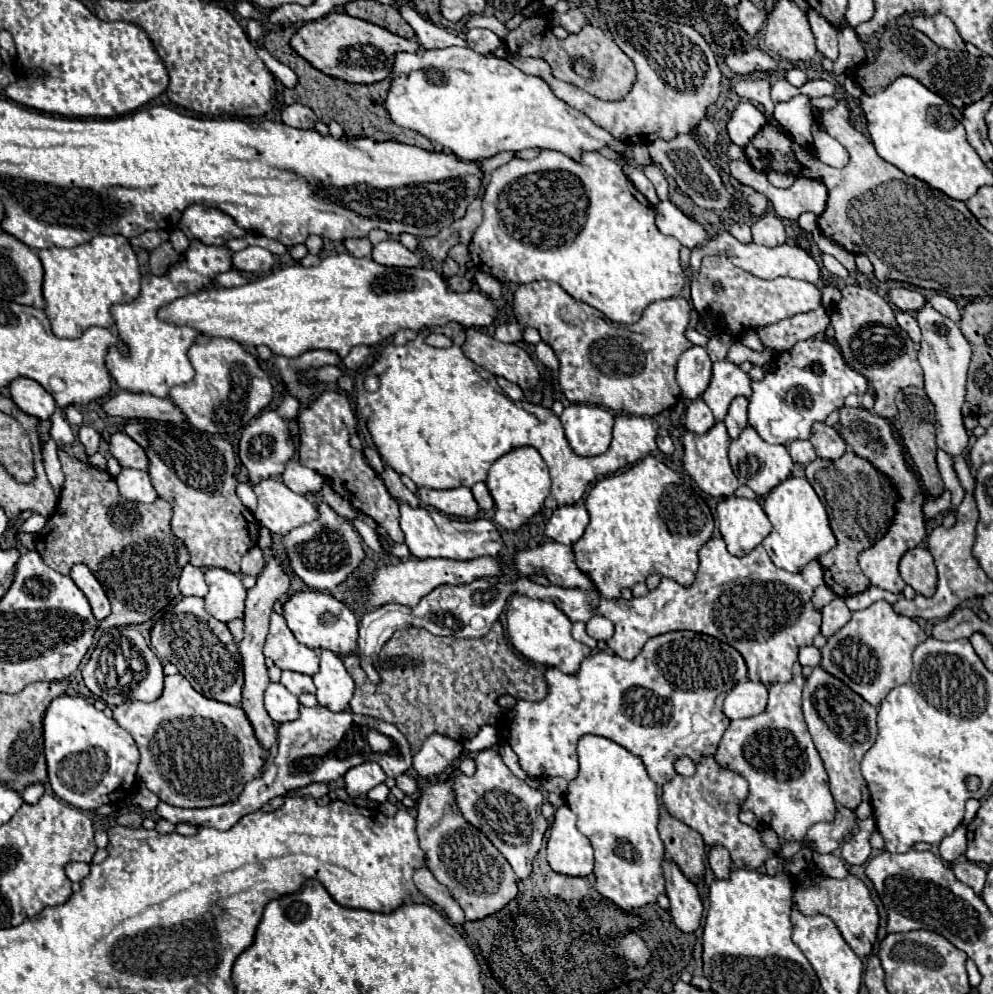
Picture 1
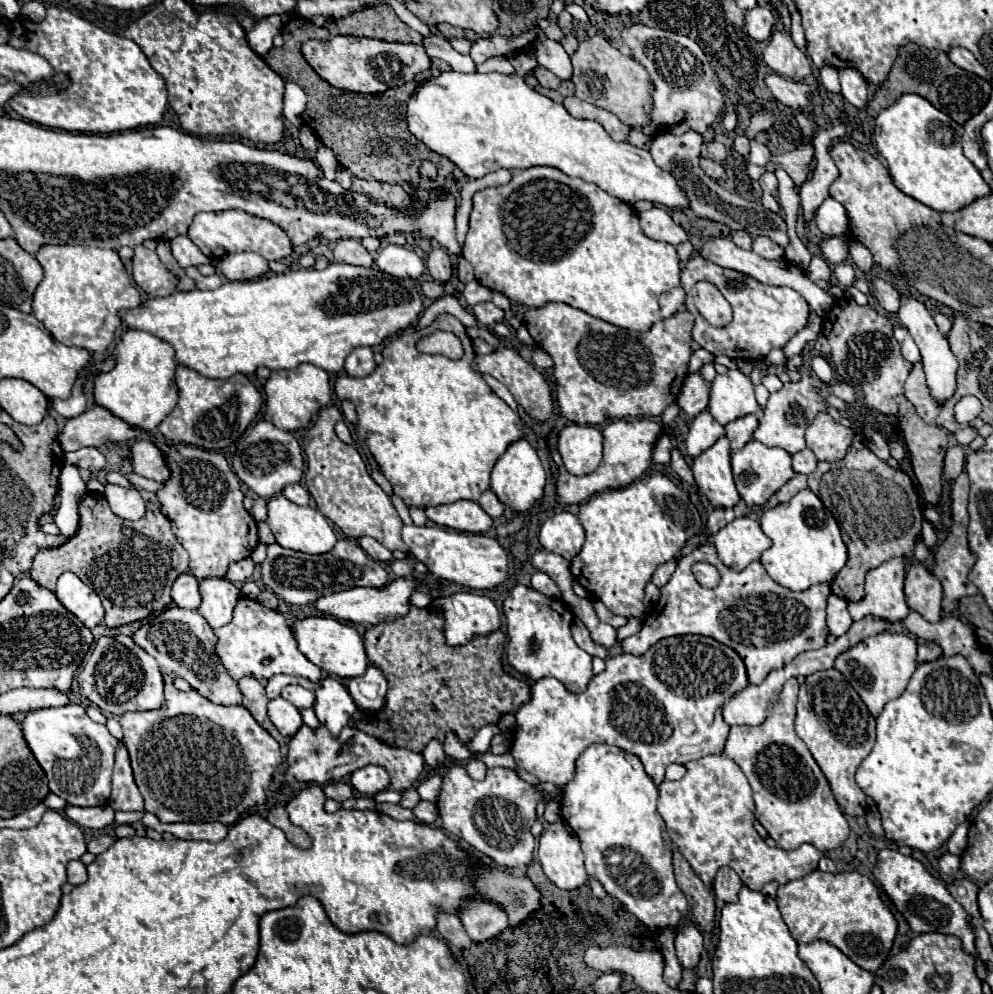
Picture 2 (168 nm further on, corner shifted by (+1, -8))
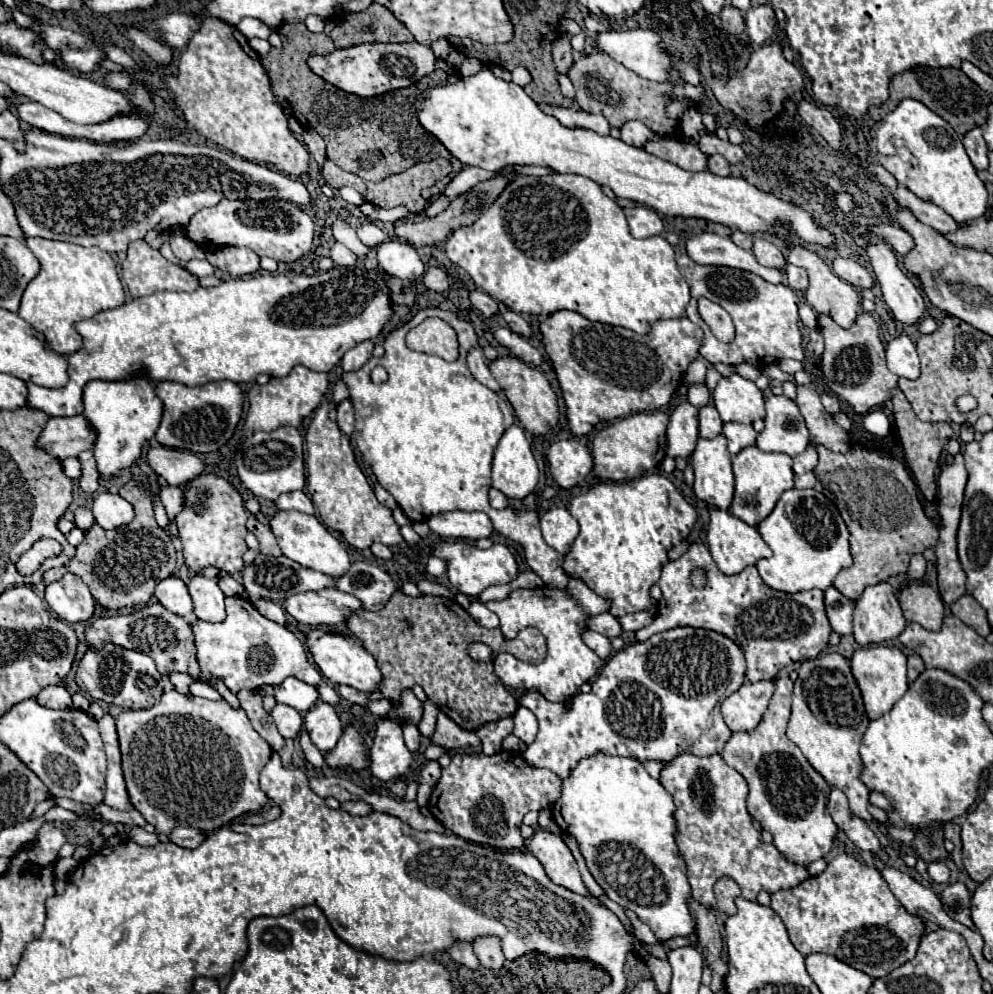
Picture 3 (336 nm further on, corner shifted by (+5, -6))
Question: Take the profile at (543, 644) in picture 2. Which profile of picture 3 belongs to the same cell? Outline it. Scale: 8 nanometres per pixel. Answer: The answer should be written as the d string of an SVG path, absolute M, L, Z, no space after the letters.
M571 578L563 590L555 588L533 588L533 590L513 590L505 600L487 602L487 608L495 612L501 620L501 632L505 640L515 638L523 628L537 628L547 640L547 658L541 664L525 664L513 654L499 654L493 662L495 674L507 688L513 690L535 690L551 702L563 702L567 696L579 694L579 688L589 682L601 668L603 660L583 642L583 630L587 630L587 620L601 612L607 612L611 602L597 596L587 588L585 582Z

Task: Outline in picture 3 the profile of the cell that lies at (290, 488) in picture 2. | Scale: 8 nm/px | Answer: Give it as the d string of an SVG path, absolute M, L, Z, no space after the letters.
M301 490L281 494L275 500L275 508L277 510L299 510L303 514L315 514L315 506L313 506L311 498L305 492L301 492Z

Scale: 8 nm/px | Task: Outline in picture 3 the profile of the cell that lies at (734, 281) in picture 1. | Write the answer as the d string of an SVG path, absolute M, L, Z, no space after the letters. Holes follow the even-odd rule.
M687 254L677 258L679 272L687 280L691 288L691 302L687 306L687 318L695 324L701 326L705 332L703 346L699 354L709 362L709 364L751 364L755 368L765 368L769 364L775 364L783 358L793 358L793 360L803 360L803 336L799 328L799 314L797 314L797 294L783 284L771 284L757 274L745 272L745 270L735 270L735 268L725 268L725 266L701 266L695 264ZM699 298L709 298L711 302L723 306L729 316L733 318L733 324L737 328L737 336L731 344L719 342L709 326L703 322L703 318L697 312L697 300Z

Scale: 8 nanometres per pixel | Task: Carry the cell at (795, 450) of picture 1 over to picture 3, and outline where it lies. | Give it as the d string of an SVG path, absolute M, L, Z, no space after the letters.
M809 444L805 452L801 452L799 456L793 458L793 472L795 472L797 476L813 470L815 466L817 466L817 450L815 450L813 444Z

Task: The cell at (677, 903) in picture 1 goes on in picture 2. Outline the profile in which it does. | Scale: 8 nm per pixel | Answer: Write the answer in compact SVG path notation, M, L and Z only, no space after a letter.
M689 920L677 928L675 950L677 950L677 958L679 958L681 966L697 970L697 962L699 962L699 956L703 950L703 936L695 922Z

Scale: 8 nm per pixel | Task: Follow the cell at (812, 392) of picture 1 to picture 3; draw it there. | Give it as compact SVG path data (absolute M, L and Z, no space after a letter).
M771 396L765 400L765 408L765 430L757 436L757 448L789 456L801 454L811 444L811 438L797 404L785 396Z

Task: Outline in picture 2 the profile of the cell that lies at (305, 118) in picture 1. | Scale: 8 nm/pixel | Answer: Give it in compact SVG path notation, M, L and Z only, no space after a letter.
M305 124L299 128L299 142L301 142L301 146L305 148L305 150L309 150L309 152L315 152L317 150L317 146L319 146L319 138L311 132L311 128L307 128Z

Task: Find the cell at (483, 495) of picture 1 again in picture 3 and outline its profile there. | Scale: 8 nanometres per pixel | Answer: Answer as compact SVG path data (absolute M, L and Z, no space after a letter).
M495 488L489 490L489 502L491 502L491 506L497 508L497 510L503 510L503 508L509 506L509 504L507 504L507 496L505 496L501 490L495 490Z

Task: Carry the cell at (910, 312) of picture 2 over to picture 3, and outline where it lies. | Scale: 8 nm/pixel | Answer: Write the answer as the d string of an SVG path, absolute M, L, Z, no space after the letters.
M873 240L865 246L865 254L871 260L885 304L891 308L899 322L909 326L915 324L925 310L923 296L897 266L897 256L893 248L883 240Z

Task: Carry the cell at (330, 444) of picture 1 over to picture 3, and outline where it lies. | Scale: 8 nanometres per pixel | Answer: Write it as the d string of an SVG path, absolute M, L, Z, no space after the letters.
M323 402L309 424L309 430L305 434L307 442L307 490L311 494L311 500L319 512L321 522L337 530L345 536L345 540L355 548L369 548L375 542L381 542L385 546L397 546L403 542L403 536L399 534L399 526L393 520L393 514L389 508L381 506L359 470L355 462L353 448L347 440L347 436L341 438L341 430L333 420L329 420L331 404Z

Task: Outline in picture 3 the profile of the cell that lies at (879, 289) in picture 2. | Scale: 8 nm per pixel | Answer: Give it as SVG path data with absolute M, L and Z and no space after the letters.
M835 258L835 260L833 260L833 272L835 272L841 280L845 280L845 282L857 286L857 288L871 288L871 286L873 286L871 274L869 274L861 264L857 264L857 262L853 262L853 260Z

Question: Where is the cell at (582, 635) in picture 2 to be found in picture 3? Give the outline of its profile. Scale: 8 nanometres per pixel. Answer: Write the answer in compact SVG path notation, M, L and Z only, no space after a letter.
M587 630L587 632L583 634L583 640L585 640L585 644L587 644L591 650L595 650L595 652L597 652L597 656L599 656L599 658L607 660L607 658L611 656L611 640L609 640L607 636Z

